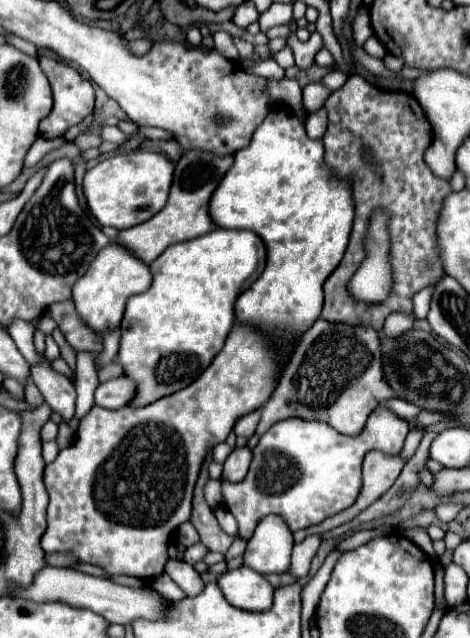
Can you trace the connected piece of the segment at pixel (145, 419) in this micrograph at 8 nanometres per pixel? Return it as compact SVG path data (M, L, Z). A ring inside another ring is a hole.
M235 324L211 366L181 392L165 396L145 408L125 406L119 410L105 410L93 406L91 412L81 418L75 442L59 450L59 456L45 466L49 526L41 538L43 550L47 554L73 554L81 562L101 566L107 574L135 578L159 576L169 558L167 546L173 530L191 516L193 486L207 450L225 442L241 416L261 408L269 400L281 374L283 362L277 352L277 342L259 328Z

